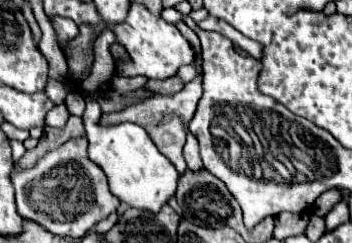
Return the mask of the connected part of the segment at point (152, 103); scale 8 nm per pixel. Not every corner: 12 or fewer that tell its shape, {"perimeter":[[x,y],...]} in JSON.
{"perimeter":[[201,76],[171,96],[153,96],[101,126],[133,122],[147,130],[179,174],[185,122],[203,94]]}

